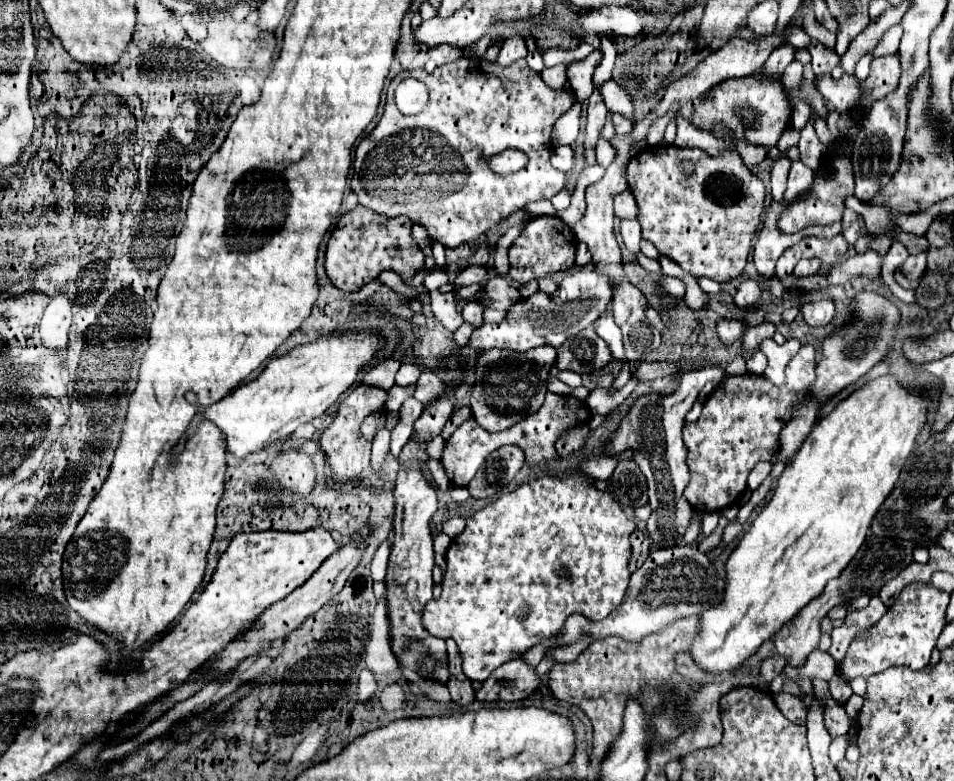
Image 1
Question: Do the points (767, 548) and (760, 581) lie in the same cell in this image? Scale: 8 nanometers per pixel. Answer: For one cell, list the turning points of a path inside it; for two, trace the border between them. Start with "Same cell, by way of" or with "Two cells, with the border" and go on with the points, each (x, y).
Same cell, by way of (764, 565)

